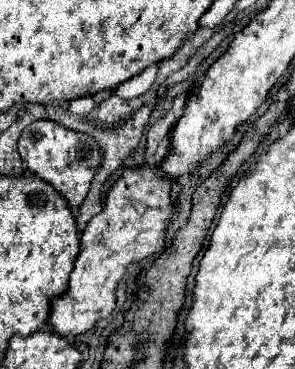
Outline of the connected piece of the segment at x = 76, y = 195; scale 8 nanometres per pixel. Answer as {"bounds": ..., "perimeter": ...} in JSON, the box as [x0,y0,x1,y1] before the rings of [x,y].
{"bounds":[19,119,101,207],"perimeter":[[[51,119],[33,121],[27,125],[19,137],[19,155],[25,163],[25,167],[39,175],[41,179],[49,181],[71,207],[79,207],[89,191],[91,179],[95,177],[95,171],[101,165],[101,149],[99,143],[89,135],[81,131],[73,131],[67,127],[61,127],[59,123]]]}

